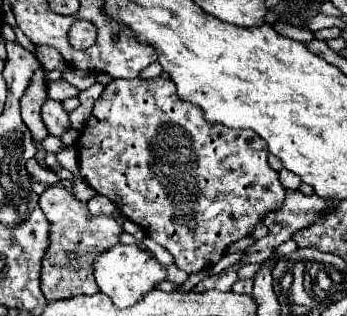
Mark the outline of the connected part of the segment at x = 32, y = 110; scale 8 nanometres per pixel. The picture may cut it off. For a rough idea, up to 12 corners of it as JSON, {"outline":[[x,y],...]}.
{"outline":[[39,68],[21,96],[23,122],[37,142],[47,136],[41,106],[47,100],[45,70]]}

